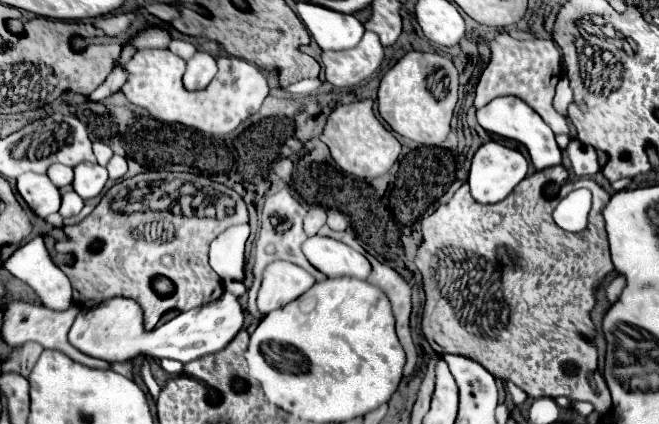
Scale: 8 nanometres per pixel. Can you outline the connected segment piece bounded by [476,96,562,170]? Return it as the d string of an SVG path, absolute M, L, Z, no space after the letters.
M516 96L494 98L490 104L480 108L476 112L476 116L478 116L478 124L486 132L492 132L492 134L498 134L498 136L504 136L504 138L512 138L512 140L524 144L536 170L544 170L544 168L560 164L562 154L560 154L560 148L556 144L554 132L548 128L548 124L544 124L544 120L524 100L520 100Z

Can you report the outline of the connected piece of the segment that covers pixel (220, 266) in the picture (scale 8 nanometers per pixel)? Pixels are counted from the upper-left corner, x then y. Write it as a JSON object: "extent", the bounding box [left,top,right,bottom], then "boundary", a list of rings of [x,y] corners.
{"extent":[210,224,248,282],"boundary":[[[246,224],[232,226],[210,244],[210,266],[224,282],[244,278],[244,246],[248,234]]]}

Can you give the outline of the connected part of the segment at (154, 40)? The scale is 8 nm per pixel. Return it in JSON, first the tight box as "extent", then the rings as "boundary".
{"extent":[130,28,172,50],"boundary":[[[150,28],[150,30],[140,32],[136,38],[132,38],[130,44],[136,46],[138,50],[144,50],[144,48],[168,48],[170,40],[172,38],[170,38],[170,34],[166,30]]]}

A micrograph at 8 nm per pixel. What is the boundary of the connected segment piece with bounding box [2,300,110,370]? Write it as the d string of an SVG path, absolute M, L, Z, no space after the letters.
M12 300L2 310L2 336L12 346L18 346L18 344L24 344L24 342L38 342L44 348L66 352L75 362L80 362L92 368L110 369L108 362L92 358L70 346L67 334L72 326L72 322L74 322L74 316L76 314L78 314L78 308L76 306L72 306L72 308L64 310L64 312L56 312L56 310L50 310L50 308L44 308L44 306L36 306L36 304L24 302L24 300Z

